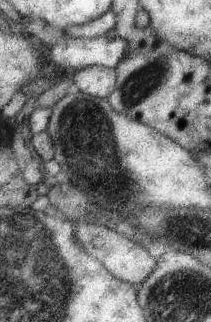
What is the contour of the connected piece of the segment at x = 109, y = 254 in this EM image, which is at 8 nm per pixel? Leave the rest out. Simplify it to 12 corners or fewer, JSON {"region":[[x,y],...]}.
{"region":[[74,223],[84,251],[115,278],[141,283],[156,260],[100,225]]}

